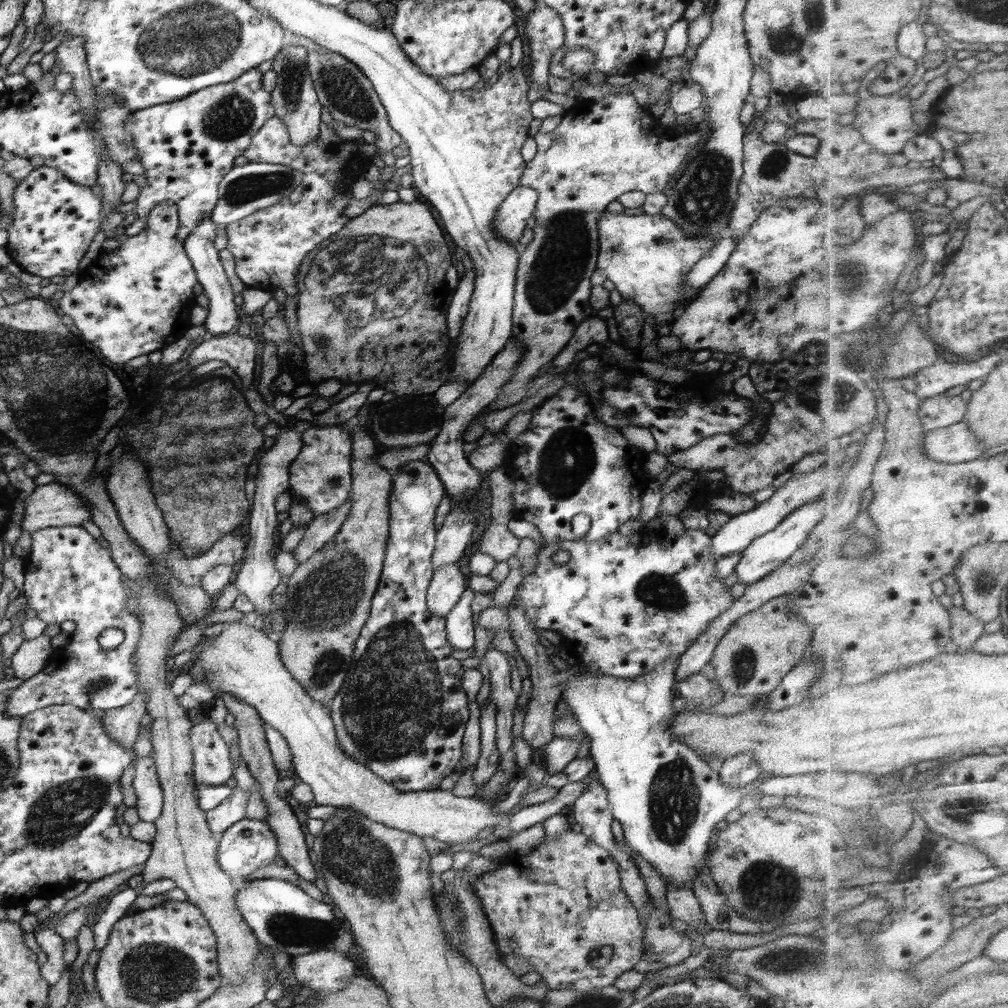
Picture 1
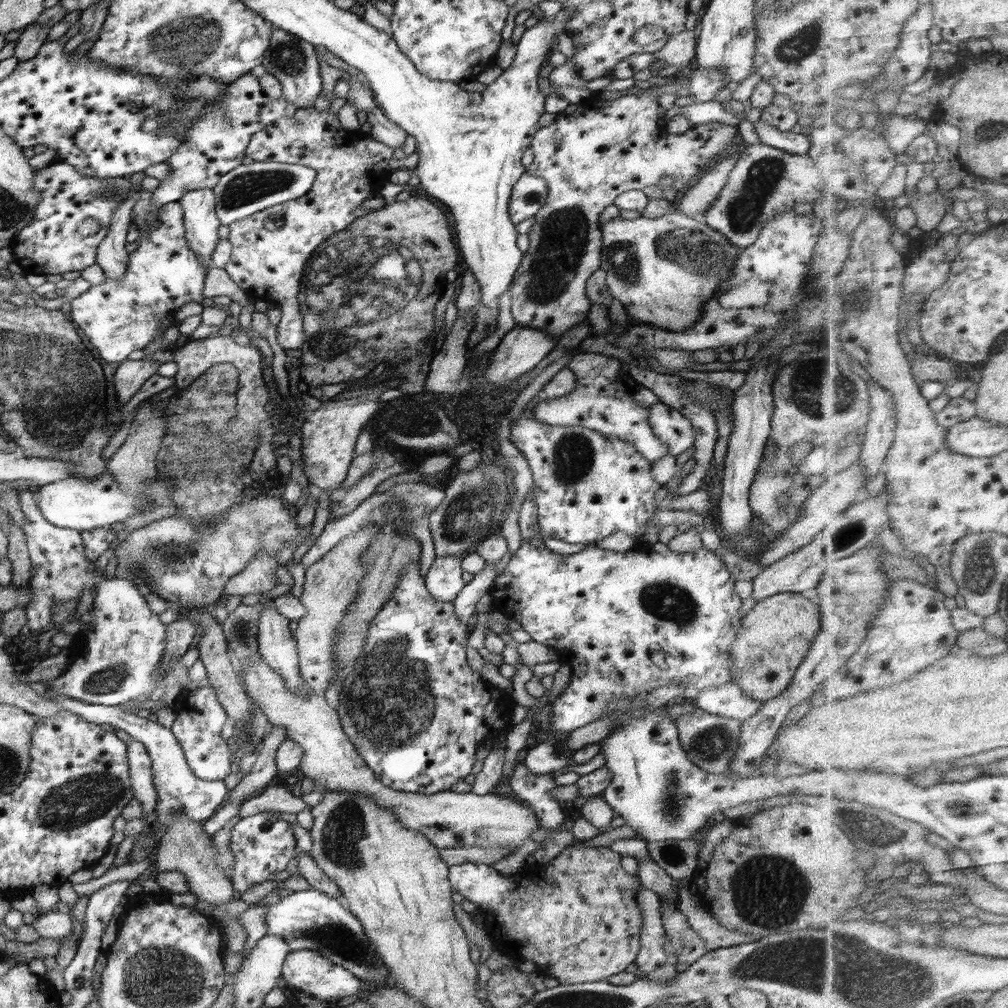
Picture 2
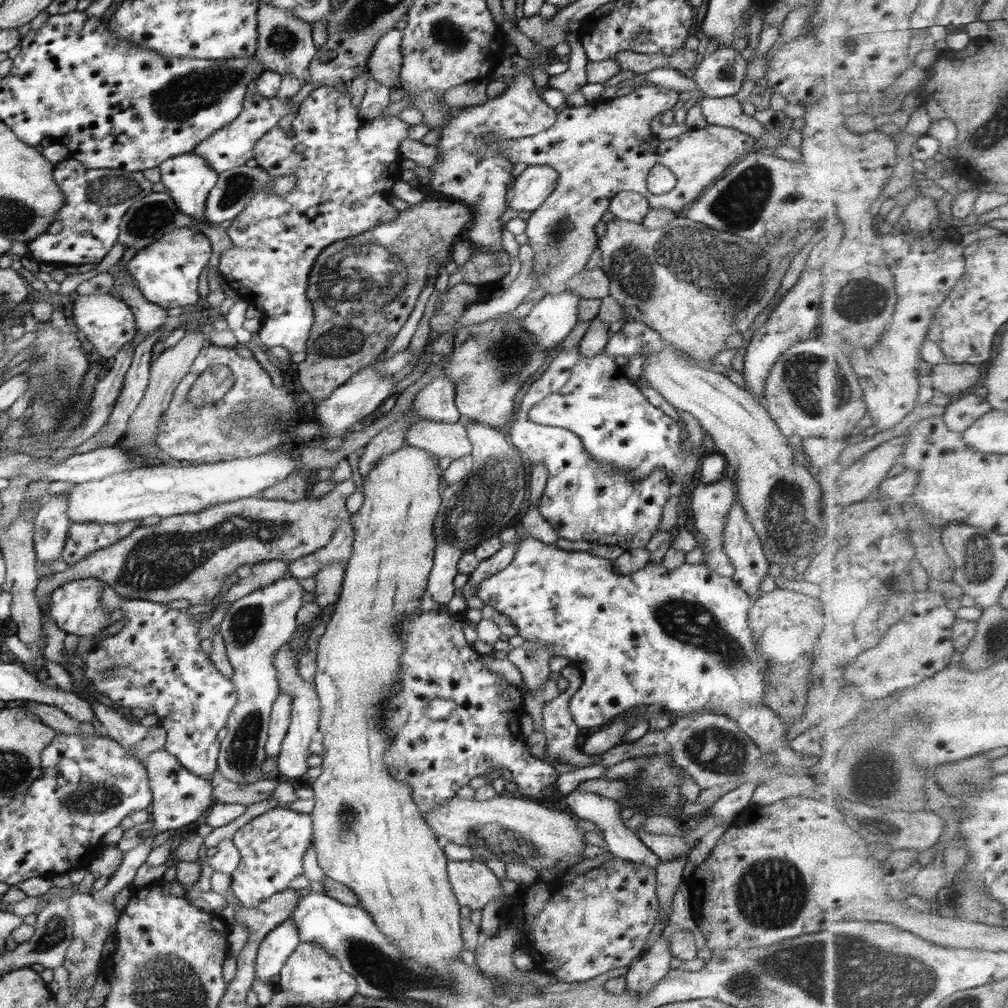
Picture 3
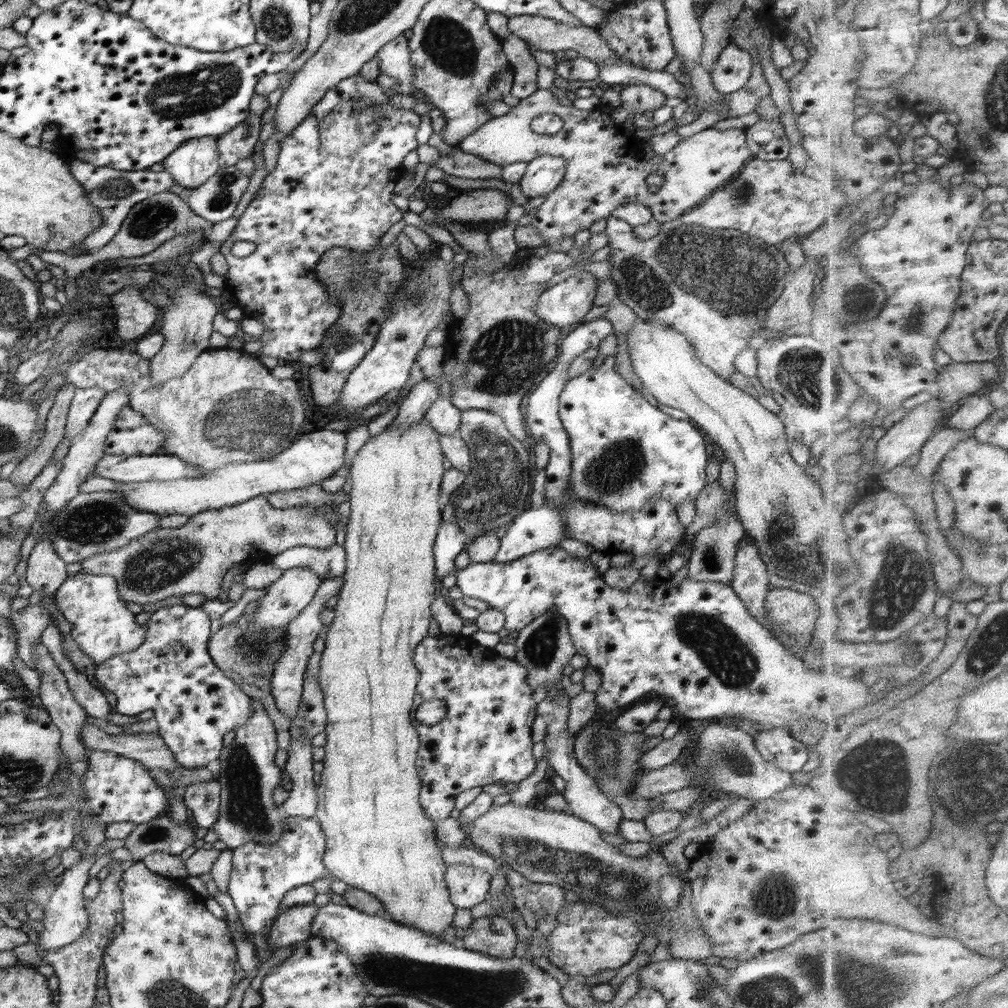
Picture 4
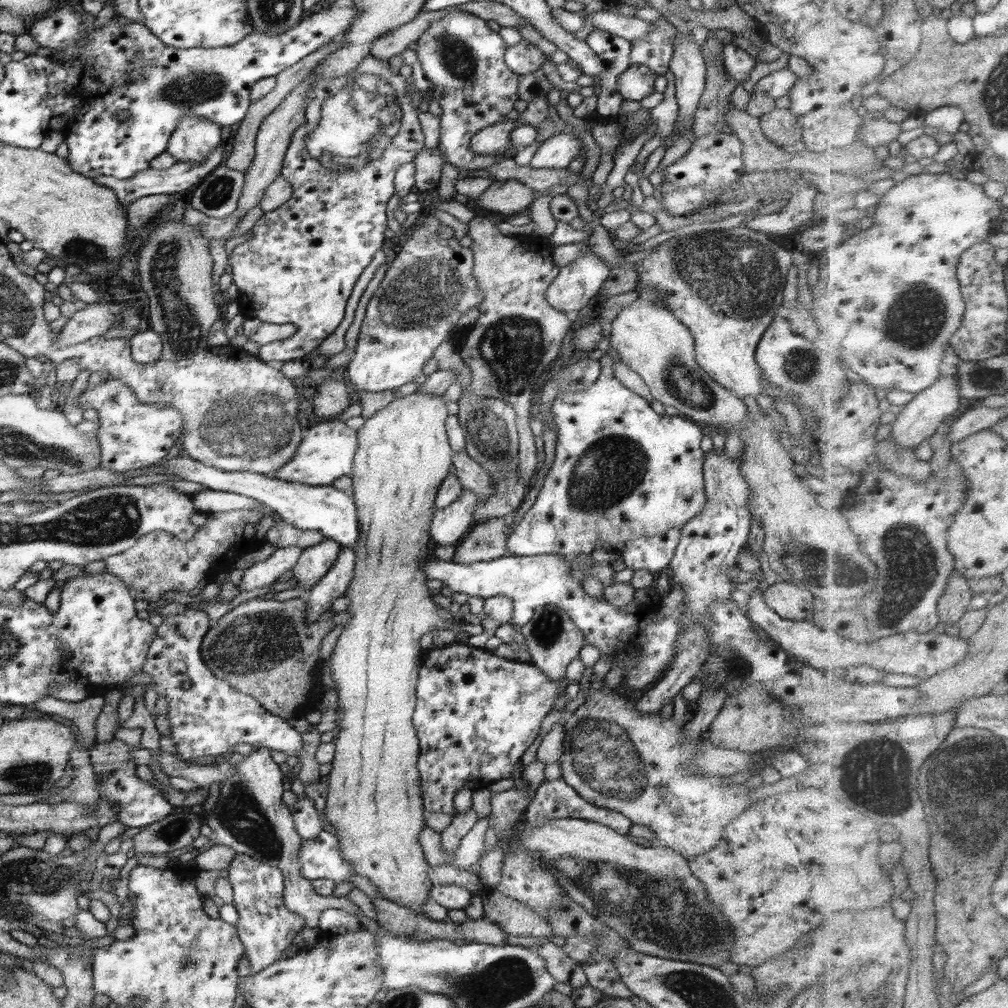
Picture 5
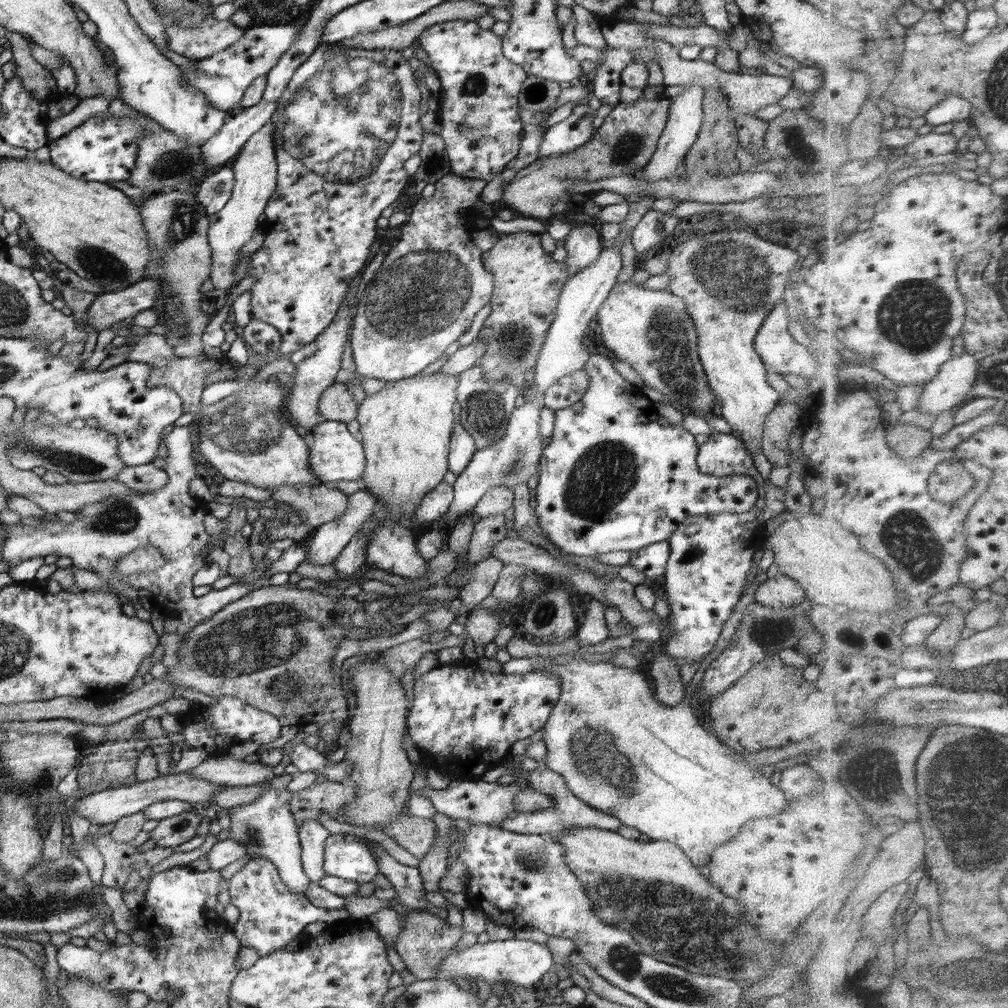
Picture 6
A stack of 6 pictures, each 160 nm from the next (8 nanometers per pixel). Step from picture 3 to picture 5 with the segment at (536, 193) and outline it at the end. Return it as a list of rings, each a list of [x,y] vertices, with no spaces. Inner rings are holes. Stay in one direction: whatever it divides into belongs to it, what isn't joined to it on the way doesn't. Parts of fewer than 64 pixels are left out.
[[[568,132],[556,134],[541,144],[529,166],[533,168],[552,168],[564,170],[580,155],[580,144]]]

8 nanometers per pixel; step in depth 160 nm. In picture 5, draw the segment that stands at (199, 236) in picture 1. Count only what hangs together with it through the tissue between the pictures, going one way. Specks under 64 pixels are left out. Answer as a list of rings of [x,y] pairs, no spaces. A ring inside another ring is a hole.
[[[186,115],[172,131],[166,152],[176,158],[176,162],[200,164],[206,162],[206,157],[222,141],[220,123],[196,115]]]

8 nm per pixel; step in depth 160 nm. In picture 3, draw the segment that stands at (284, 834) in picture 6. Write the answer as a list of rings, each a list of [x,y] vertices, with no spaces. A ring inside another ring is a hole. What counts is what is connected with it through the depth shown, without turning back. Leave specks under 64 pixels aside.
[[[296,577],[278,579],[233,602],[220,624],[219,635],[224,638],[226,655],[232,664],[234,674],[231,682],[238,698],[228,717],[228,734],[221,741],[217,759],[218,772],[227,782],[249,785],[264,778],[260,767],[266,759],[264,746],[271,708],[280,694],[279,672],[274,668],[274,657],[280,647],[291,641],[299,626],[296,617],[305,603],[302,599],[304,592]],[[292,919],[273,928],[257,950],[255,978],[269,982],[272,976],[279,974],[300,942],[298,929]]]

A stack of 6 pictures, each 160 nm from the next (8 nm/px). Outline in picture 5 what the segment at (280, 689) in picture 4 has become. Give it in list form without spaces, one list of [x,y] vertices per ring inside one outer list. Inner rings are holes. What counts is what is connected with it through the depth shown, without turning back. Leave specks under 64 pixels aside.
[[[341,547],[333,567],[308,592],[309,604],[304,612],[304,622],[314,624],[325,610],[331,610],[332,603],[347,592],[355,573],[355,550]]]

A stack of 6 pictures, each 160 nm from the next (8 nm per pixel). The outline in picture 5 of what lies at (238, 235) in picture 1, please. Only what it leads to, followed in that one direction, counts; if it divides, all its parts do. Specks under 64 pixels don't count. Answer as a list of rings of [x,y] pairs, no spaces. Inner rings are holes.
[[[370,53],[363,58],[360,64],[350,74],[346,73],[337,77],[318,77],[313,85],[305,92],[305,122],[293,134],[293,140],[286,150],[281,176],[291,185],[293,194],[288,202],[282,204],[279,208],[262,214],[262,217],[253,226],[254,235],[245,243],[237,246],[232,251],[229,259],[231,262],[230,272],[232,273],[233,283],[237,286],[239,292],[239,307],[240,314],[248,318],[258,318],[264,322],[271,322],[272,324],[293,326],[293,333],[290,338],[285,338],[270,344],[262,345],[258,358],[262,362],[270,362],[270,360],[300,360],[306,356],[311,356],[315,348],[322,344],[330,334],[332,334],[342,319],[344,318],[344,310],[346,302],[352,294],[352,290],[364,269],[370,264],[374,254],[382,248],[386,236],[384,231],[388,225],[388,201],[394,196],[395,174],[403,164],[414,161],[423,149],[425,137],[419,123],[418,113],[413,99],[415,93],[411,89],[410,80],[404,74],[395,73],[392,70],[389,61],[385,61]],[[346,170],[346,176],[342,176],[340,172]]]

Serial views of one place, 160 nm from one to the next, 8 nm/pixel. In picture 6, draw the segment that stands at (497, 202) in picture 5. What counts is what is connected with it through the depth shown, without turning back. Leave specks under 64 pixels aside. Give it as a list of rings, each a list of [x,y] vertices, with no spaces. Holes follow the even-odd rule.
[[[663,94],[652,99],[642,95],[633,102],[618,103],[586,145],[562,156],[539,156],[528,167],[518,166],[515,178],[501,187],[503,194],[498,206],[510,209],[515,216],[546,220],[553,215],[552,207],[556,203],[568,201],[572,196],[572,192],[568,191],[568,181],[592,183],[633,174],[636,169],[640,172],[656,151],[658,140],[667,123],[671,99]]]

